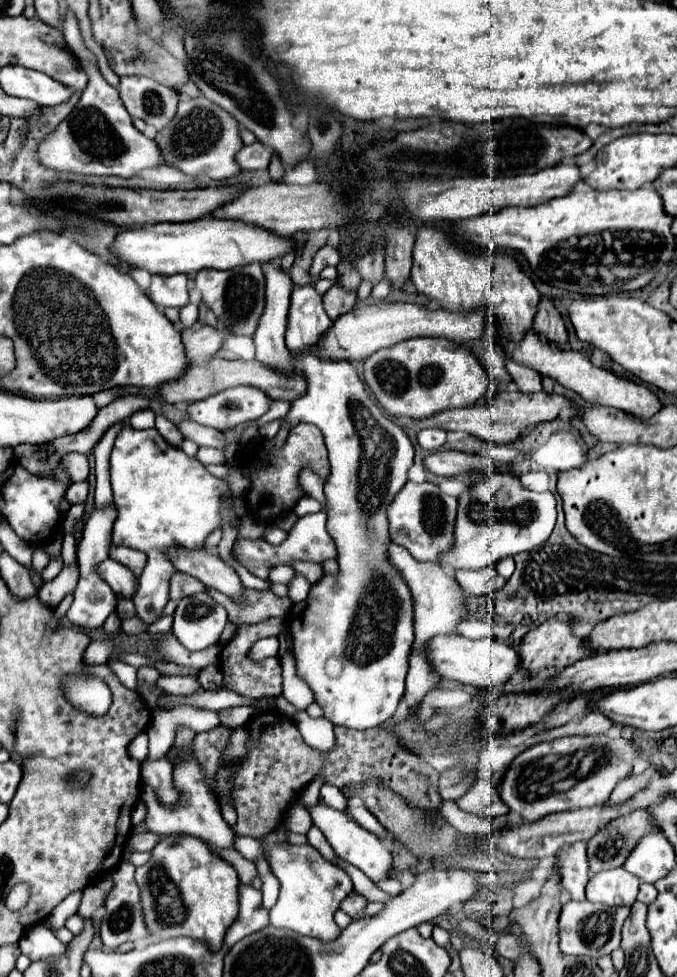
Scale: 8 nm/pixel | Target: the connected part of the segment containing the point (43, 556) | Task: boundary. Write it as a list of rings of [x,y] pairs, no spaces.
[[[43,548],[35,549],[32,557],[32,568],[34,568],[36,572],[42,572],[48,562],[50,562],[50,556],[46,551]]]

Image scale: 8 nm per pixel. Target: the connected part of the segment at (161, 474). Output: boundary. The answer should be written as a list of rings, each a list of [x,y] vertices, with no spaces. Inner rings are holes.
[[[126,424],[120,430],[110,452],[110,482],[118,512],[112,544],[134,548],[148,556],[132,602],[136,604],[138,618],[154,624],[168,602],[170,578],[176,572],[166,558],[166,550],[202,550],[208,534],[222,526],[222,502],[232,498],[232,508],[236,508],[238,516],[246,514],[246,506],[242,498],[232,496],[222,478],[212,476],[196,458],[186,456],[180,448],[172,448],[156,428],[136,430]]]

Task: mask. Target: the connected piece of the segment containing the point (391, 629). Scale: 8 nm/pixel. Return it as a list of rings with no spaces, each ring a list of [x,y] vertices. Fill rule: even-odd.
[[[296,354],[298,370],[306,376],[308,390],[302,398],[290,404],[290,410],[284,418],[272,420],[260,428],[260,434],[266,438],[274,438],[280,426],[286,422],[290,426],[308,422],[322,430],[330,474],[324,484],[326,506],[324,512],[328,516],[326,530],[332,536],[338,550],[338,572],[324,574],[312,588],[304,602],[300,624],[290,630],[292,636],[292,656],[296,658],[296,674],[302,678],[310,690],[314,692],[316,704],[324,710],[324,718],[346,728],[368,730],[384,724],[398,708],[398,702],[404,694],[404,680],[408,672],[408,656],[414,642],[414,604],[412,594],[400,572],[388,558],[388,506],[394,496],[408,482],[408,470],[414,460],[414,446],[408,434],[392,422],[392,418],[376,408],[376,404],[366,394],[364,384],[354,372],[354,366],[348,362],[322,362],[316,356],[300,356]],[[330,658],[338,658],[342,662],[342,670],[336,676],[324,672],[326,662]]]

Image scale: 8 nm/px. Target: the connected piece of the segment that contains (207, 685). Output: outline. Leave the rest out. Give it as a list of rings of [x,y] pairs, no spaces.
[[[216,664],[204,668],[198,676],[198,682],[204,690],[220,690],[222,688],[222,672]]]

